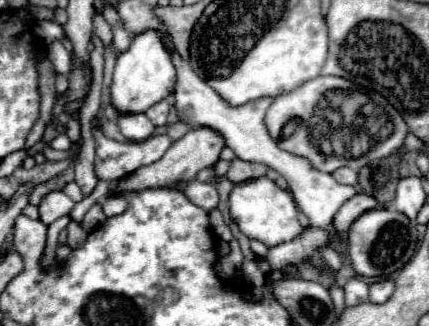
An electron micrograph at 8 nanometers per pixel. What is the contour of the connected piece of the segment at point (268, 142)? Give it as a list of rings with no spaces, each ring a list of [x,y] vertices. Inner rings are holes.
[[[173,50],[173,54],[175,54],[175,68],[177,68],[175,108],[179,112],[179,120],[187,122],[191,126],[211,126],[225,138],[227,146],[235,152],[237,158],[247,160],[247,162],[261,162],[261,164],[277,170],[287,180],[297,206],[309,218],[311,226],[329,232],[331,242],[347,244],[343,240],[343,236],[331,226],[331,222],[333,222],[335,214],[339,212],[339,208],[357,194],[355,186],[339,184],[331,174],[313,168],[313,164],[307,158],[295,156],[295,154],[279,148],[279,144],[269,136],[269,130],[265,124],[265,112],[271,106],[273,98],[259,98],[259,100],[247,102],[243,106],[231,106],[207,82],[203,82],[175,50]]]

